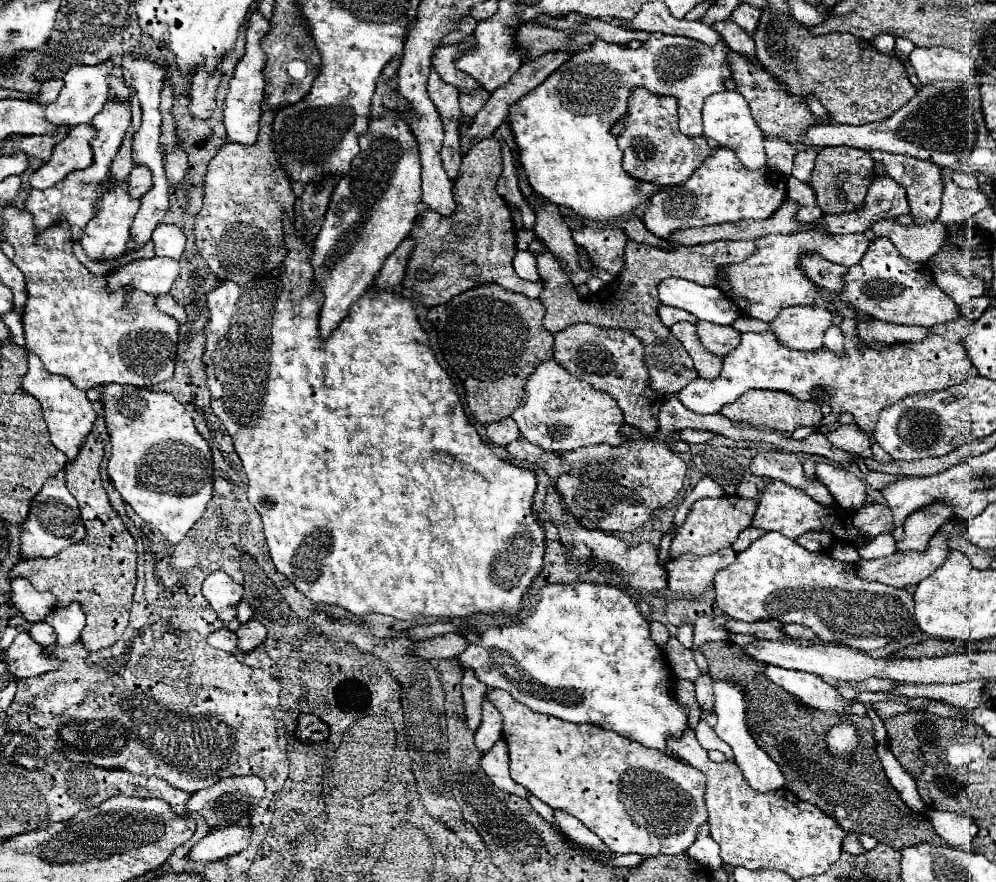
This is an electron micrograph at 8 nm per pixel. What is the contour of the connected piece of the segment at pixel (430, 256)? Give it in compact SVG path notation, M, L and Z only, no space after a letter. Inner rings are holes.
M494 137L474 143L468 153L462 155L458 179L452 183L456 211L444 217L438 211L426 209L414 223L410 231L414 249L408 259L402 289L424 307L444 305L452 297L486 283L496 283L508 291L526 295L528 299L540 297L542 283L520 279L512 267L512 251L516 253L516 231L510 207L506 207L506 201L496 191L500 173L500 143Z

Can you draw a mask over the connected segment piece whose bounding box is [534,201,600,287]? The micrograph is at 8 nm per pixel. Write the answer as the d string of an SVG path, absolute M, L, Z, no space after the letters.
M544 201L542 207L534 209L534 213L536 213L536 227L534 227L536 237L540 237L546 243L548 251L558 259L564 273L570 275L570 281L574 283L574 287L584 285L594 273L600 273L600 269L594 269L594 271L580 269L576 243L572 241L572 231L562 221L558 205Z

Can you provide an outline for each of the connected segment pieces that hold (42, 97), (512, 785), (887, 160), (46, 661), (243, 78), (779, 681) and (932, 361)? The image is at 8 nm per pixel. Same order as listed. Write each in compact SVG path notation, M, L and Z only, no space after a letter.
M50 79L50 81L44 81L42 83L42 91L36 95L36 99L34 101L38 101L38 103L42 103L42 105L48 105L48 103L52 103L56 97L58 97L58 93L60 93L60 79Z
M500 739L480 761L480 769L490 777L490 781L498 789L512 793L512 795L518 795L518 797L526 797L528 791L510 777L508 765L510 765L508 763L508 747L506 747L504 739Z
M870 151L870 155L874 161L882 161L886 165L888 177L892 177L896 183L906 187L908 203L910 203L910 215L914 219L914 225L934 223L938 219L938 213L940 213L940 199L942 199L942 187L944 187L940 167L932 165L928 161L916 159L916 157L894 155L894 153L886 153L886 151Z
M18 633L14 643L2 651L2 659L14 677L32 677L54 671L60 661L50 659L44 649L30 639L28 633Z
M252 13L250 23L248 23L248 31L246 31L246 55L238 61L238 65L234 69L234 77L230 81L226 107L224 107L224 125L226 125L226 133L228 133L230 143L252 145L258 137L258 123L260 123L260 115L262 115L260 105L264 99L262 69L266 63L264 53L260 49L260 39L266 35L268 29L270 29L270 21L264 19L260 13Z
M776 665L764 667L764 677L794 697L798 697L802 703L816 707L818 711L838 711L838 713L850 713L850 715L864 715L866 707L854 701L842 699L842 695L828 683L822 681L822 677L806 673L806 671L790 671Z
M960 317L952 323L946 325L938 325L932 327L932 335L922 341L922 343L896 343L890 345L882 351L874 351L872 347L864 347L858 349L858 339L854 333L854 321L852 319L844 319L844 323L840 325L842 333L844 333L844 349L846 355L838 357L828 349L820 349L820 351L796 351L796 349L788 349L780 343L776 343L776 335L766 331L766 333L742 333L742 341L740 345L728 353L724 357L724 367L720 377L716 379L696 379L692 383L688 383L680 393L678 399L694 413L702 415L702 413L718 413L726 403L736 401L742 393L750 391L750 389L780 389L780 391L788 391L798 399L810 399L812 395L812 387L822 385L824 393L820 395L822 403L830 403L834 413L846 413L850 411L854 415L854 421L860 429L864 431L872 431L878 419L878 413L884 407L894 405L898 399L906 397L906 395L914 395L914 393L922 393L922 391L940 391L940 389L948 389L952 385L958 385L962 381L966 381L966 371L972 367L972 361L968 359L960 339L968 333L968 319Z

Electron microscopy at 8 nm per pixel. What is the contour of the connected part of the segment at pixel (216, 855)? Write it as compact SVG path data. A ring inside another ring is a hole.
M224 827L218 831L212 831L204 839L200 839L188 853L188 859L194 863L208 863L208 861L220 861L228 855L240 853L248 847L252 831L248 827Z

